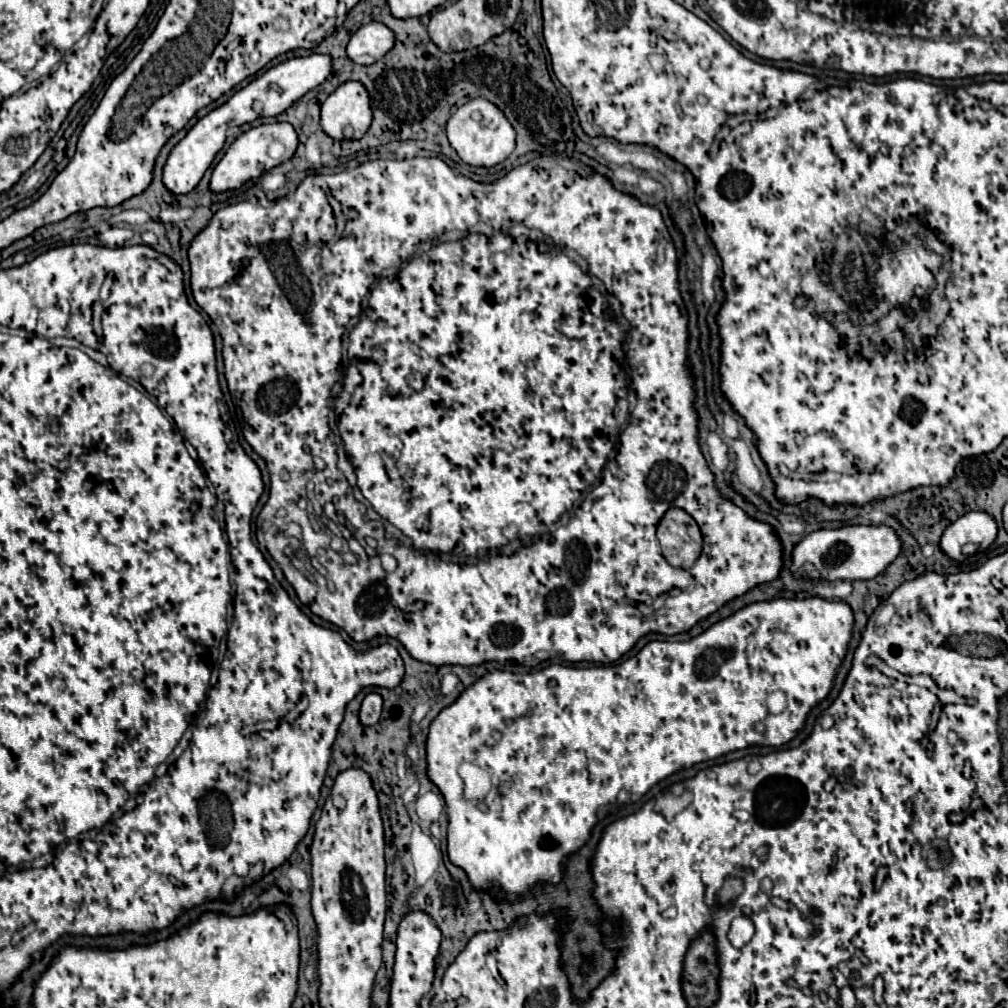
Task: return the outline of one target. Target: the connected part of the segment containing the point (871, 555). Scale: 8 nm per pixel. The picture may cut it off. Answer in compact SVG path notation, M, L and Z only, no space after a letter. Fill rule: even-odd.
M842 526L842 528L822 528L812 534L808 534L792 552L792 572L796 578L820 578L820 580L870 580L876 578L880 572L886 570L888 564L896 560L896 556L902 550L902 540L898 532L890 526Z

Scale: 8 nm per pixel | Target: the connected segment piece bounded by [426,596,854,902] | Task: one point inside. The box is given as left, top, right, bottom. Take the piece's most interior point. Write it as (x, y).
(631, 720)

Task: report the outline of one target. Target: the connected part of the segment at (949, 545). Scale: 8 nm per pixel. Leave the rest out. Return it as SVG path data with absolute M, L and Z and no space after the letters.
M966 512L956 522L952 522L942 534L940 548L952 560L962 560L962 546L968 542L978 544L986 550L998 534L998 524L988 512Z

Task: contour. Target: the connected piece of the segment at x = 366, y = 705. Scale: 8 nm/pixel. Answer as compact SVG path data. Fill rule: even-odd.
M370 692L360 708L360 722L364 726L374 726L380 720L380 712L382 712L382 698L376 692Z

